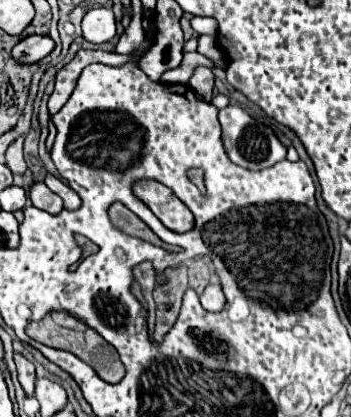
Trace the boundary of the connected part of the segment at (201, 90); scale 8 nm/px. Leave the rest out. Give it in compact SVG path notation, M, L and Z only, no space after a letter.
M196 68L196 72L192 74L190 86L196 90L196 94L202 100L212 100L212 88L214 88L214 74L208 68Z

